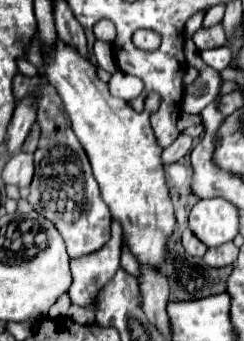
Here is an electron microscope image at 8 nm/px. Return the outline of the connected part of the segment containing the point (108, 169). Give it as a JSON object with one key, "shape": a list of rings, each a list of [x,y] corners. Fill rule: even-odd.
{"shape":[[[36,37],[26,45],[24,57],[38,69],[38,75],[54,85],[60,95],[66,115],[72,121],[72,131],[90,159],[94,177],[100,185],[100,195],[108,205],[112,219],[122,225],[122,243],[140,265],[162,269],[176,219],[160,159],[162,147],[158,147],[149,119],[159,107],[160,96],[150,93],[141,113],[130,109],[126,101],[110,95],[108,83],[96,73],[96,65],[60,39],[52,45],[42,45]]]}

